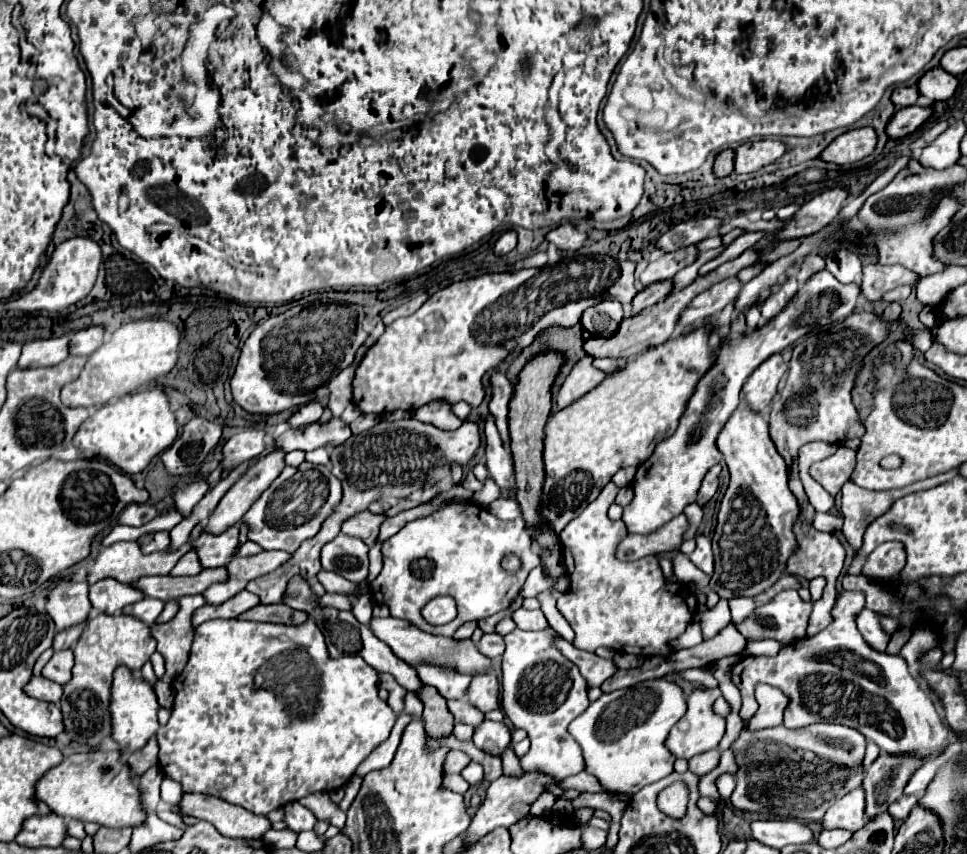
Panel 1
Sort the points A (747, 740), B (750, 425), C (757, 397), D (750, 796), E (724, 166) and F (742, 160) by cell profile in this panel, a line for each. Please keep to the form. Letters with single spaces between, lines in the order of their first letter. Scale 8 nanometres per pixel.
A D
B
C
E
F

